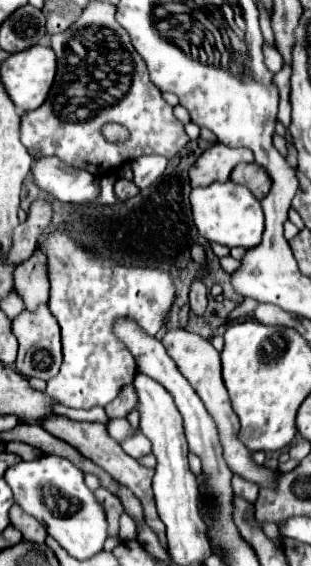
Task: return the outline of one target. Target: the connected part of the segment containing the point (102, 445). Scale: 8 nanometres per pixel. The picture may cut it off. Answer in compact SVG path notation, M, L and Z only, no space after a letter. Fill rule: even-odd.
M49 415L49 417L41 419L39 425L41 425L45 431L49 431L51 435L55 435L57 439L61 439L61 441L69 443L71 447L75 447L77 451L81 451L81 455L85 455L87 459L91 459L95 465L103 467L103 469L105 469L105 471L107 471L115 481L127 485L127 487L129 487L129 489L131 489L131 491L141 499L147 525L149 525L153 531L157 531L161 543L165 545L165 525L163 525L163 521L161 521L159 515L157 515L155 501L153 501L153 491L151 491L151 479L153 479L153 475L155 475L155 469L143 467L143 465L139 465L133 457L129 457L129 455L121 449L121 445L119 445L115 439L109 437L109 433L107 433L107 429L105 429L103 423L71 421L71 419L61 417L61 415L57 415L57 417L55 417L55 415Z

